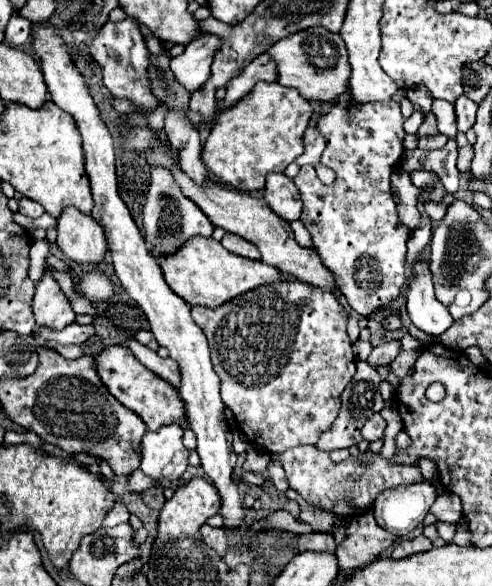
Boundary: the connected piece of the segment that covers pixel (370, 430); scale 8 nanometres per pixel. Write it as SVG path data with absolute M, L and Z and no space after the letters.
M376 413L376 415L372 415L372 417L366 421L366 425L364 425L364 429L362 429L362 437L364 437L368 443L372 443L372 441L384 437L384 429L386 429L386 421L380 417L380 413Z

